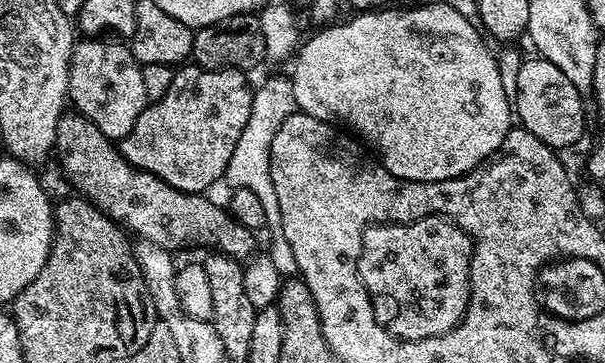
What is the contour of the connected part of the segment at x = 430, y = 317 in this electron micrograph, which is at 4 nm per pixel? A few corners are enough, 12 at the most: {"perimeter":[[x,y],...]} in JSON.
{"perimeter":[[439,215],[365,228],[356,272],[409,343],[463,319],[466,230]]}

